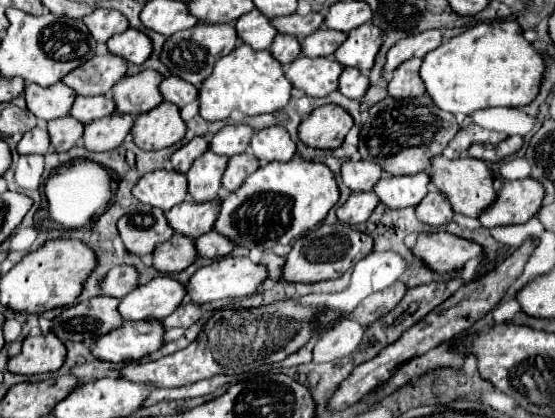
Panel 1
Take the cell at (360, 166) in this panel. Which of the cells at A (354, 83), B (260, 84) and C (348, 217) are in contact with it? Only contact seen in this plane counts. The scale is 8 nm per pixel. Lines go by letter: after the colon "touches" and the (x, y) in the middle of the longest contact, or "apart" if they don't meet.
A: apart
B: apart
C: touches (363, 191)

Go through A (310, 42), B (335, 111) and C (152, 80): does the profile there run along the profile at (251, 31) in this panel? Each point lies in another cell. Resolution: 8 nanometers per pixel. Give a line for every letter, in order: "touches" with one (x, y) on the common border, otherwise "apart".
A: apart
B: apart
C: apart

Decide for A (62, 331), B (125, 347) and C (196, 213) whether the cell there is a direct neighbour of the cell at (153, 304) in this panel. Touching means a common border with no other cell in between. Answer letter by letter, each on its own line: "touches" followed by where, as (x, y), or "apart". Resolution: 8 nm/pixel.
A: touches (120, 315)
B: touches (143, 319)
C: apart

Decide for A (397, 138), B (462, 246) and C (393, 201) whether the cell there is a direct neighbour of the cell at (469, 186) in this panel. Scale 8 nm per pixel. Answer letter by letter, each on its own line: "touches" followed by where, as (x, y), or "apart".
A: touches (433, 158)
B: apart
C: touches (430, 177)

